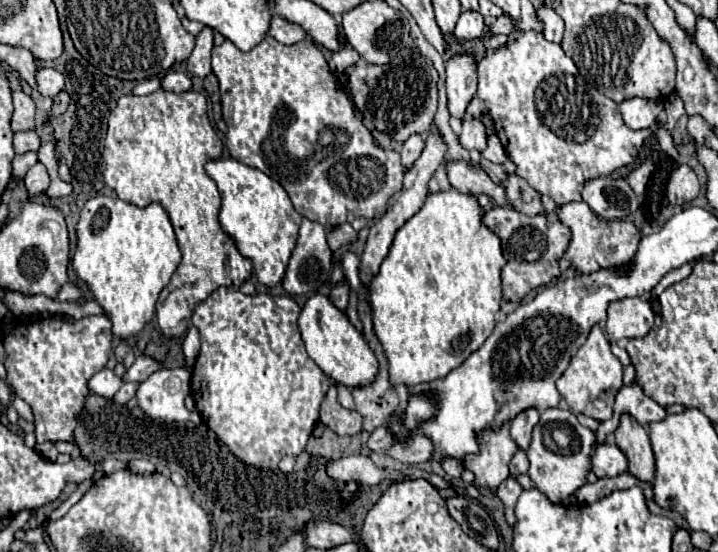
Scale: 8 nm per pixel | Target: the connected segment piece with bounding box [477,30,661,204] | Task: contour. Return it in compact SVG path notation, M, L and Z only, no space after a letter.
M533 30L519 32L503 48L487 54L479 62L477 96L489 108L489 114L495 122L495 132L505 146L505 152L517 166L517 176L525 178L539 194L551 196L557 204L581 200L581 188L585 180L609 176L613 170L631 164L637 158L645 138L657 131L661 121L657 117L651 128L631 130L623 122L619 106L585 82L575 62L563 54L561 44L547 42L543 34Z

